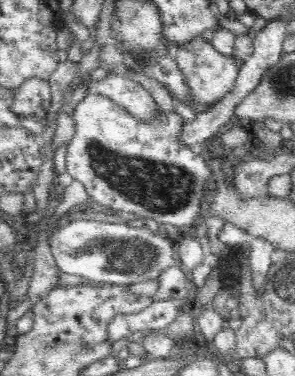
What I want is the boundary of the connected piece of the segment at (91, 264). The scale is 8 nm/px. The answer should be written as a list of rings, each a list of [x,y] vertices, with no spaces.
[[[75,219],[57,228],[48,237],[57,267],[61,272],[81,275],[93,283],[134,284],[157,279],[170,265],[179,264],[175,243],[153,225],[131,227],[127,224]]]

